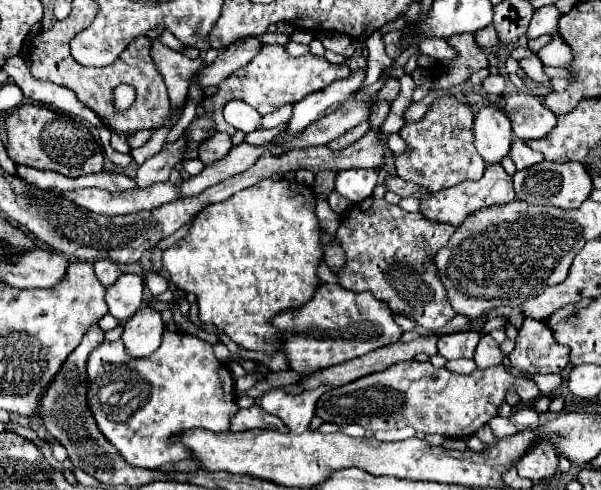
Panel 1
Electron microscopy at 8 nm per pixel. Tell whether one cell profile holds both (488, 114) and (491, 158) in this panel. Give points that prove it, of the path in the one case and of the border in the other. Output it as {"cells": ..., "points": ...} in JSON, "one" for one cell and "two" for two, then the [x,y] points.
{"cells":"one","points":[[493,152]]}

